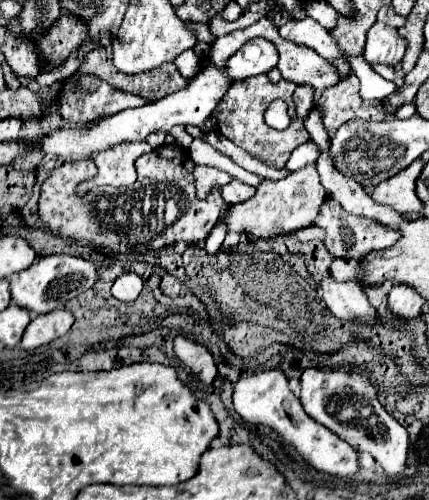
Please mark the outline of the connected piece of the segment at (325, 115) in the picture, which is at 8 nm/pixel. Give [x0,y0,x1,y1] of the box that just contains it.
[316,74,386,136]

